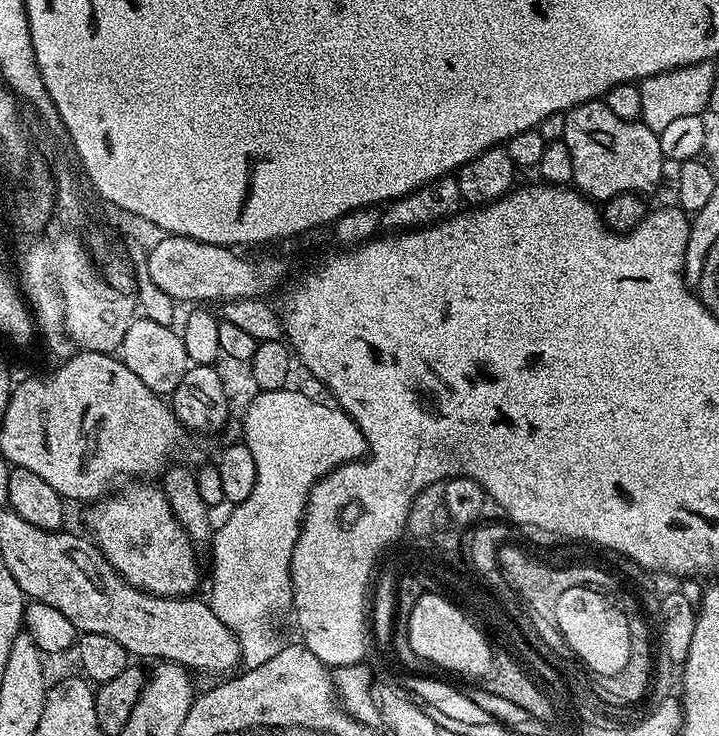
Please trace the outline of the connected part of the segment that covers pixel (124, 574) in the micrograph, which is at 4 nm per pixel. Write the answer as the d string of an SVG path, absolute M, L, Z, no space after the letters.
M128 482L116 491L95 505L96 513L92 516L96 544L116 571L115 575L150 596L184 598L195 593L192 591L200 572L196 569L196 552L192 549L194 541L172 512L163 491L152 482Z

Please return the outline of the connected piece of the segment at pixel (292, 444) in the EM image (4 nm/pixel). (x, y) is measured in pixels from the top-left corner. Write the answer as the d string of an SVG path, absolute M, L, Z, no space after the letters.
M287 387L273 392L257 391L256 397L249 402L244 412L242 443L254 456L254 490L250 490L250 498L246 498L246 502L231 509L232 513L225 518L224 525L217 532L215 529L210 540L213 580L210 607L216 617L243 641L242 664L245 669L257 668L278 651L277 645L264 641L264 627L268 624L267 616L279 604L287 605L292 599L292 551L300 533L308 491L327 472L333 472L351 460L361 459L368 451L362 430L340 407L331 403L319 404L316 400L307 400L300 392L288 391Z

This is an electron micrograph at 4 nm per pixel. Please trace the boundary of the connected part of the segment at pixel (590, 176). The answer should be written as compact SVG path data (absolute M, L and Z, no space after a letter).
M600 98L574 105L568 109L563 120L565 128L562 139L566 150L570 150L570 162L574 166L572 184L581 196L593 202L603 202L623 192L649 194L659 186L666 159L659 145L659 135L651 132L643 122L618 118L618 114L614 114L614 110L610 110L610 106Z

